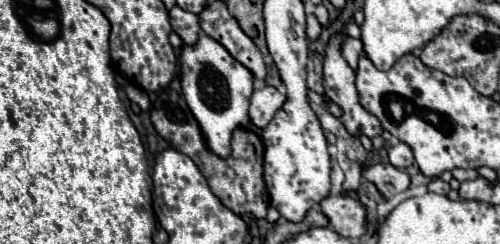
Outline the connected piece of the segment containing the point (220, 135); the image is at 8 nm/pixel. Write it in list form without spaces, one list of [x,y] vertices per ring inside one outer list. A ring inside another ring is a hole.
[[[201,35],[195,45],[181,47],[179,65],[183,97],[201,125],[205,141],[209,141],[209,149],[213,149],[213,153],[217,153],[219,157],[227,157],[235,127],[251,125],[249,99],[253,93],[253,73],[239,61],[233,61],[233,57],[225,53],[225,47],[221,43],[205,35]]]

